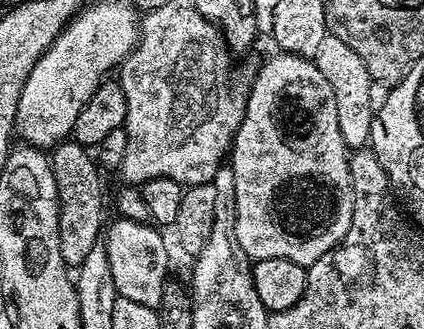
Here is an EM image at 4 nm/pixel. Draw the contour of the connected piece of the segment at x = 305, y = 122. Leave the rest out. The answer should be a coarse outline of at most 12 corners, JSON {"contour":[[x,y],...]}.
{"contour":[[276,51],[229,163],[252,261],[318,264],[353,218],[314,59]]}

